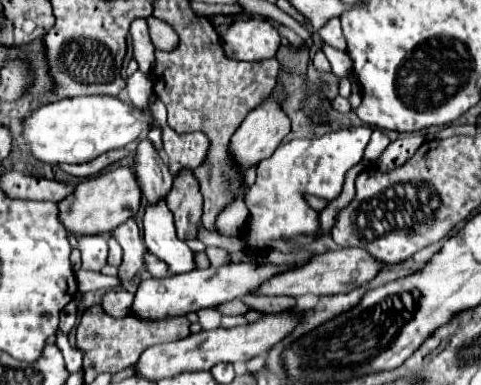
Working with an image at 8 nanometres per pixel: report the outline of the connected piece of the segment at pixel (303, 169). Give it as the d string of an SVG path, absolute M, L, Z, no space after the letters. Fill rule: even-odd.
M359 126L329 132L311 140L291 140L281 144L273 156L259 162L257 180L245 196L249 216L245 224L247 232L243 232L241 242L261 246L263 250L289 252L301 248L293 242L295 236L317 236L319 212L303 200L303 194L315 194L327 202L335 200L343 190L345 174L361 162L369 136L371 128Z

